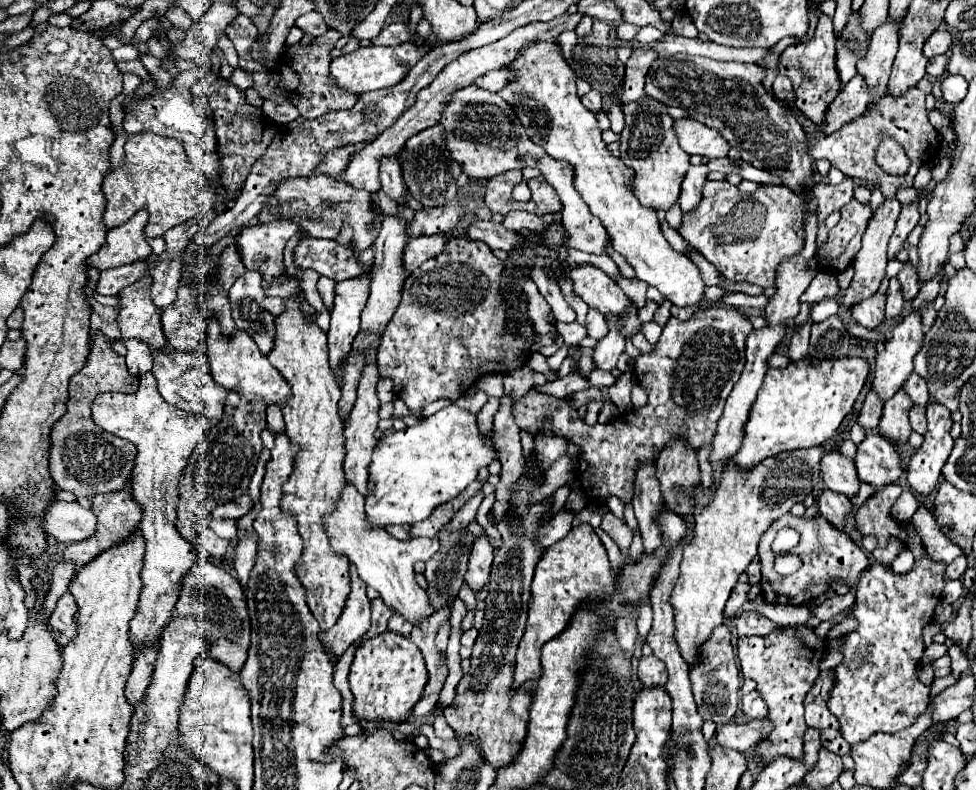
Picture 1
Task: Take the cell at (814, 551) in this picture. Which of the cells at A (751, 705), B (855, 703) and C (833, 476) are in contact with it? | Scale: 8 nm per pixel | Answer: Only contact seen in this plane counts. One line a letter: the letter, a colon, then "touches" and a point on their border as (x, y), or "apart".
A: apart
B: touches (861, 574)
C: apart

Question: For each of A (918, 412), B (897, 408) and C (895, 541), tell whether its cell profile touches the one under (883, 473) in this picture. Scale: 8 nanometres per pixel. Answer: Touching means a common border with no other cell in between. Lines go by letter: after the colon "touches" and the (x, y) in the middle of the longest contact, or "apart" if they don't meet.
A: apart
B: touches (887, 439)
C: touches (886, 484)

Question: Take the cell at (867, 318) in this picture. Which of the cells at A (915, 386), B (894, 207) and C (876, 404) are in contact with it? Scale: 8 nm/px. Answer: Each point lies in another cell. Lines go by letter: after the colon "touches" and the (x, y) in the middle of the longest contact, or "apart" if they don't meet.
A: apart
B: touches (862, 300)
C: apart

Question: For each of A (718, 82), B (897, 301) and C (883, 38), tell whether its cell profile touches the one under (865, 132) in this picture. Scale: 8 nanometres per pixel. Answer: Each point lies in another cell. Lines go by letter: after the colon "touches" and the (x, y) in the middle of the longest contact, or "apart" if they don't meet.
A: touches (809, 154)
B: apart
C: touches (879, 100)

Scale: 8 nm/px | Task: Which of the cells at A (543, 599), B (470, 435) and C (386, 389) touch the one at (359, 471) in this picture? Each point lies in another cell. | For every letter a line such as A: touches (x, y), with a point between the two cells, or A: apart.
A: apart
B: touches (368, 468)
C: touches (376, 393)

